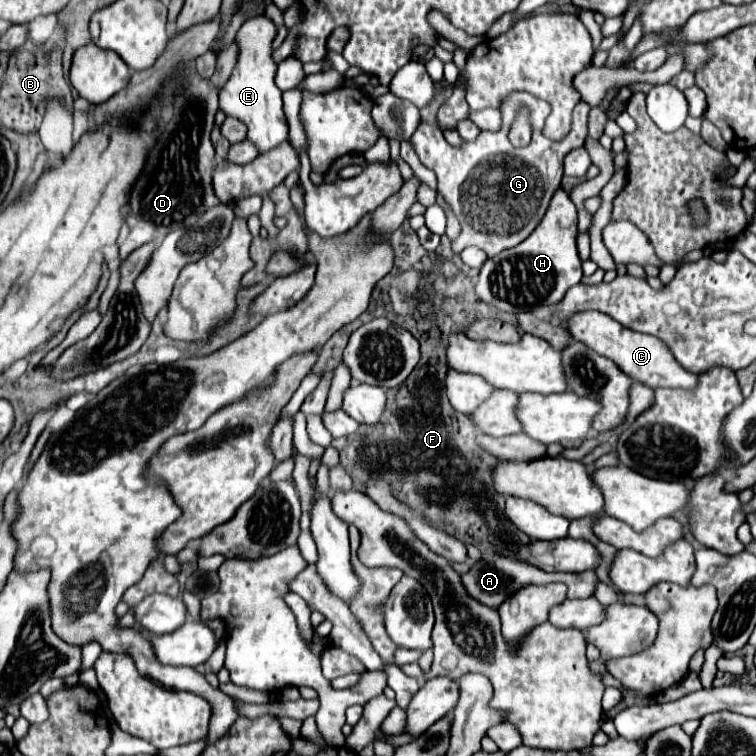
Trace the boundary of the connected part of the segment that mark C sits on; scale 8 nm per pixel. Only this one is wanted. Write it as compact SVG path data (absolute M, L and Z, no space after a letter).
M582 311L574 315L566 327L572 331L572 337L576 341L584 343L598 355L604 355L606 359L614 361L628 377L632 377L642 385L648 385L652 389L668 387L668 389L688 389L688 391L698 387L698 375L686 371L680 363L676 363L674 355L668 351L668 347L664 347L664 343L660 343L660 339L632 331L614 321L612 317L602 315L600 311Z

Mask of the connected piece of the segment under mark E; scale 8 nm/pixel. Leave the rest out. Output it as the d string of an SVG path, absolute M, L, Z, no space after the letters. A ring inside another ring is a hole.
M260 15L248 19L236 35L236 43L240 47L238 63L232 71L232 77L220 89L220 109L228 117L236 117L246 125L248 141L254 143L260 155L288 141L288 121L282 109L282 91L274 85L276 63L272 63L270 57L274 35L276 35L276 25L268 17Z

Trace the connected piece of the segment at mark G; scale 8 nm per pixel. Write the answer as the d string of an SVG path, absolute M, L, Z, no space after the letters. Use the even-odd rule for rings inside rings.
M524 91L510 93L504 99L504 103L500 105L502 127L498 131L480 131L480 135L476 137L476 141L464 141L460 147L452 147L442 137L442 131L440 131L438 125L430 125L430 123L420 123L418 125L418 129L410 137L410 143L412 143L414 151L416 151L416 155L420 157L420 161L428 169L432 169L436 173L436 177L438 177L438 191L442 191L442 195L446 197L446 201L450 203L452 211L456 213L456 217L458 217L458 221L462 225L462 231L460 231L458 239L452 241L452 251L454 253L462 253L462 249L474 245L474 247L480 247L488 257L494 257L500 251L516 247L518 243L522 243L536 229L536 225L542 221L542 217L544 217L544 213L548 209L548 203L550 203L554 191L560 187L560 181L562 181L562 159L564 159L564 155L568 151L572 151L572 149L584 145L588 111L590 111L588 103L578 103L574 107L570 133L562 141L552 141L552 139L548 139L548 137L542 135L542 127L544 127L544 121L548 117L548 113L550 113L550 105L546 101L542 101L542 99L536 99L530 93L524 93ZM522 105L530 107L534 133L532 133L532 145L528 145L524 149L516 149L508 141L508 129L510 129L510 123L514 119L516 109L522 107ZM464 183L478 183L478 189L474 189L472 193L464 193Z

